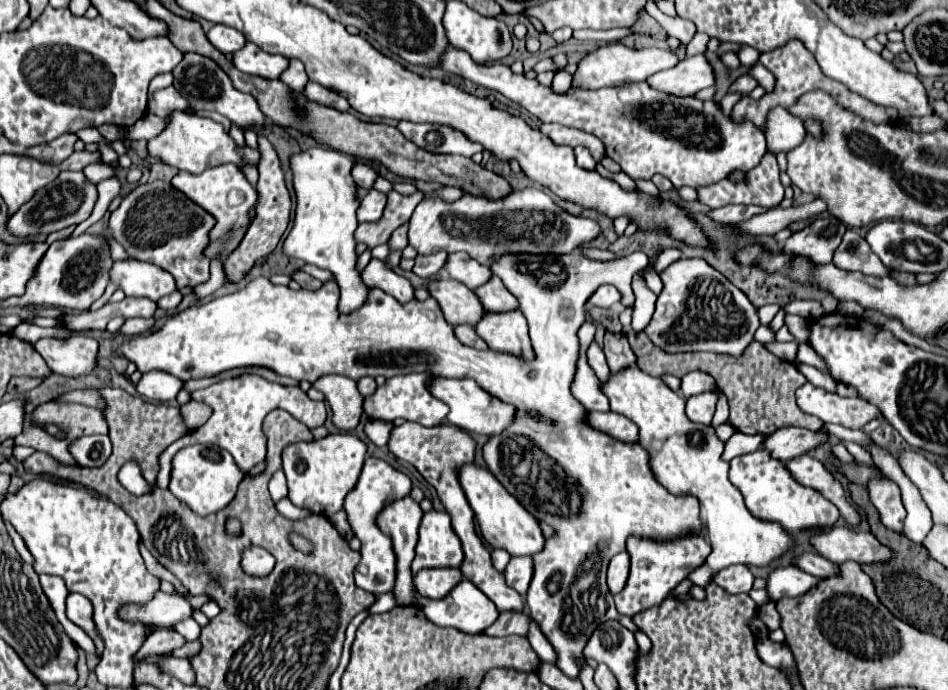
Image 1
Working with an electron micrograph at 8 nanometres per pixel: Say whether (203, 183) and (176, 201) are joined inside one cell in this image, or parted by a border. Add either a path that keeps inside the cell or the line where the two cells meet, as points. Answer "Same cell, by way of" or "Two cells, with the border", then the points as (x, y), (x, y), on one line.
Two cells, with the border (171, 183), (176, 190), (183, 192), (199, 207), (212, 213), (212, 216), (216, 217), (216, 223)

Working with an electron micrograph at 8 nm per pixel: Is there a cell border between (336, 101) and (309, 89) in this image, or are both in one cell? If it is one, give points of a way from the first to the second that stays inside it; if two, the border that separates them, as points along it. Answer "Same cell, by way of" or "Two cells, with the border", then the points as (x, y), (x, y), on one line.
Same cell, by way of (323, 97)

